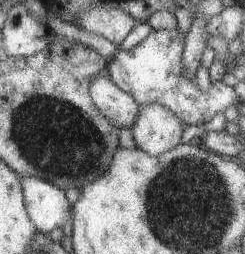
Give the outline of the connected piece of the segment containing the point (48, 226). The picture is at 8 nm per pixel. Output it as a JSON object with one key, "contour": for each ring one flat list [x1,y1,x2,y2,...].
{"contour":[[36,177,20,178,24,208,37,230,44,234,55,227,62,227,69,216,72,205,67,202,63,190]]}

